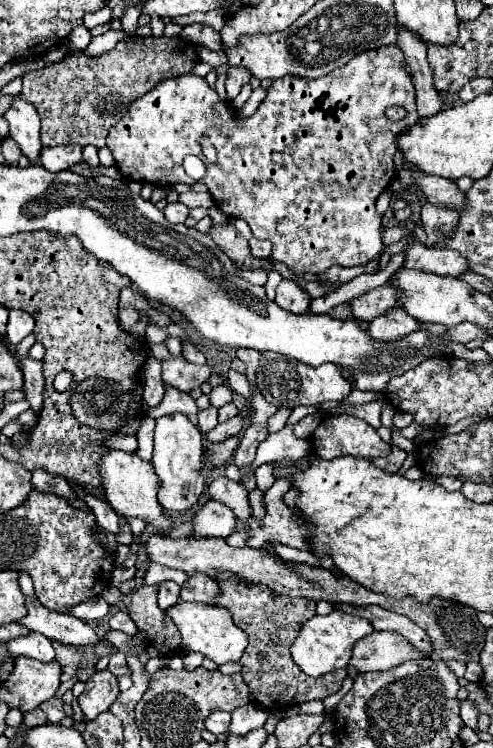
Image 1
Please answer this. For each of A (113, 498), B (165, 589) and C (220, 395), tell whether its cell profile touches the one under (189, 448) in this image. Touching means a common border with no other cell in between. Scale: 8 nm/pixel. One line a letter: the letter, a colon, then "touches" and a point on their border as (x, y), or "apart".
A: touches (159, 501)
B: apart
C: apart

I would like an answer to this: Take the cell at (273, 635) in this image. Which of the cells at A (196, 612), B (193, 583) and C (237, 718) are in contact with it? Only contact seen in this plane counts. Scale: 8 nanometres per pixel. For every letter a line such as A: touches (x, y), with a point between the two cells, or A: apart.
A: touches (236, 625)
B: touches (219, 589)
C: touches (260, 706)

